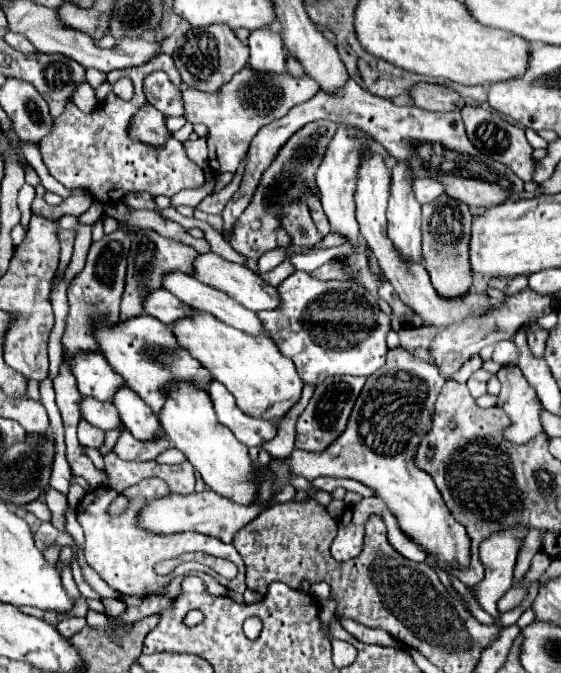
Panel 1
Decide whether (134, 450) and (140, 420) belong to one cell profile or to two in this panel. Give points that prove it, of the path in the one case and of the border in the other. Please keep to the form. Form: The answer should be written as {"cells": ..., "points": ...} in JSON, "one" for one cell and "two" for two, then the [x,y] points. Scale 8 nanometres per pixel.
{"cells":"two","points":[[126,430],[129,434],[133,435],[133,438],[141,442],[155,442],[155,440],[165,438]]}

